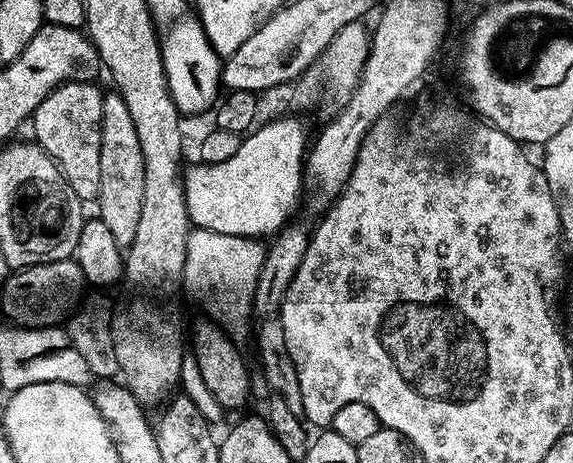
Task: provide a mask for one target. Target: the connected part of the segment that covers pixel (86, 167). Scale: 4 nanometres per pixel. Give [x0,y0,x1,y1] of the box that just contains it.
[33,80,103,202]

